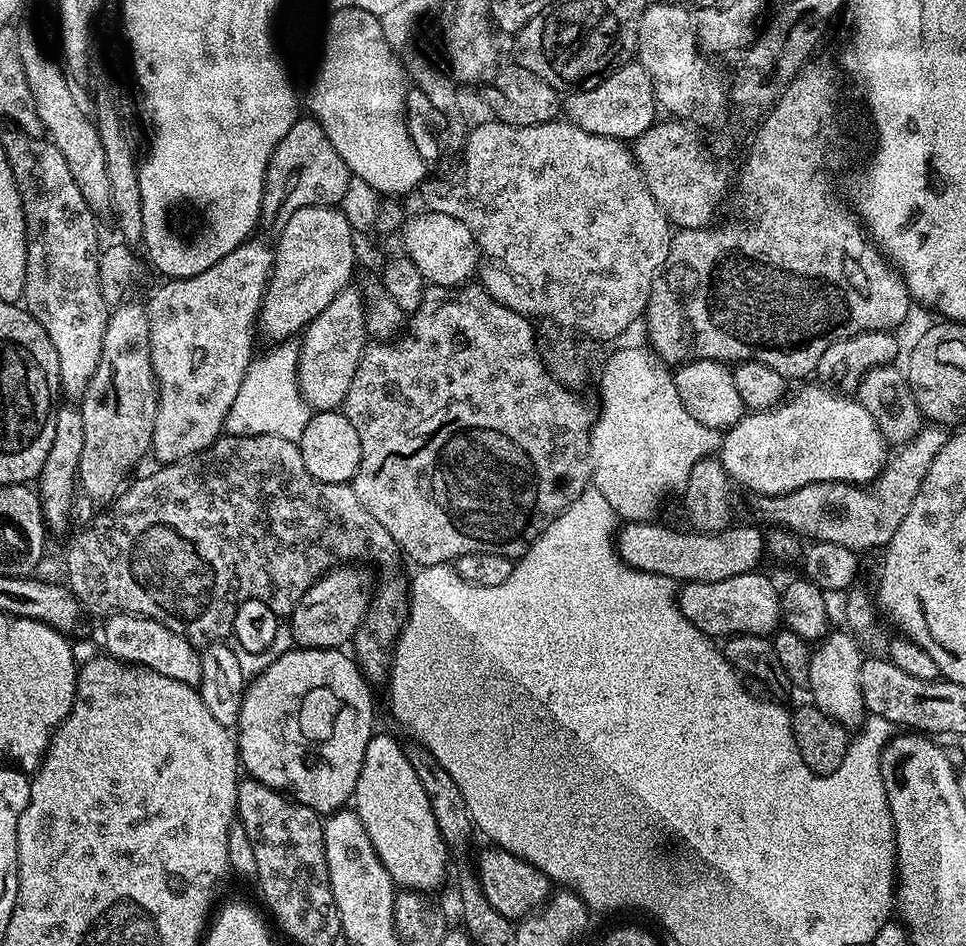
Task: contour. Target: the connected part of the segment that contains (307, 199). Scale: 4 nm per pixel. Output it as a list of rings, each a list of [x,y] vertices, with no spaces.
[[[312,116],[299,117],[272,152],[265,176],[261,223],[266,225],[274,221],[278,214],[287,217],[296,209],[339,205],[351,179],[345,160],[334,149],[320,121]]]

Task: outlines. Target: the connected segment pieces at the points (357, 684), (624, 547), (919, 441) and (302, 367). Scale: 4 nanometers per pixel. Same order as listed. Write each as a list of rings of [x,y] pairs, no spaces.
[[[301,648],[291,649],[293,652],[284,652],[273,664],[268,664],[256,676],[256,681],[249,683],[244,689],[244,697],[240,700],[240,717],[234,729],[236,746],[243,771],[249,777],[262,782],[268,788],[277,789],[287,794],[291,799],[300,804],[310,806],[310,810],[321,814],[331,814],[341,811],[344,804],[353,799],[358,786],[358,774],[362,774],[362,762],[366,758],[366,746],[372,741],[374,729],[372,729],[372,692],[369,681],[364,679],[359,663],[347,651],[339,648]]]
[[[655,522],[625,523],[614,543],[620,559],[632,568],[669,576],[677,582],[718,582],[757,569],[766,550],[763,531],[752,526],[731,525],[721,532],[705,534],[699,530],[675,532]]]
[[[922,427],[906,446],[899,449],[901,452],[893,460],[891,457],[887,461],[871,487],[838,480],[814,482],[781,496],[757,495],[752,508],[757,518],[765,520],[768,526],[779,526],[800,538],[813,536],[813,541],[853,550],[883,549],[896,537],[902,518],[906,518],[914,498],[920,493],[930,462],[934,462],[948,437],[949,433],[943,427]]]
[[[349,286],[335,296],[318,318],[305,329],[297,368],[299,390],[313,411],[335,411],[344,403],[354,374],[368,345],[365,297]]]

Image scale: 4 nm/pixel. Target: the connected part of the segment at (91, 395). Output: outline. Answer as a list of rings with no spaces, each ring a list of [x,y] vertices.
[[[143,303],[113,307],[98,366],[78,404],[84,431],[78,484],[90,499],[115,501],[129,479],[128,471],[149,455],[159,401],[152,369],[148,309]]]

